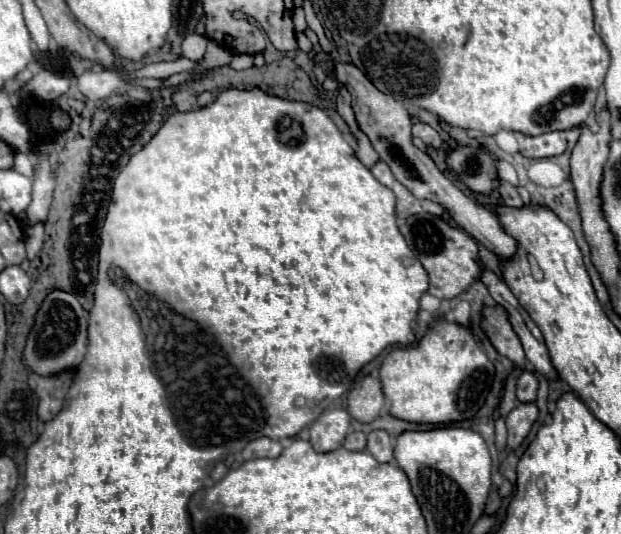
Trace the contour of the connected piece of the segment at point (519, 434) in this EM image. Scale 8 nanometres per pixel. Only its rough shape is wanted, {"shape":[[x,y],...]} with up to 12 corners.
{"shape":[[519,404],[507,416],[507,446],[519,448],[535,420],[537,406]]}

